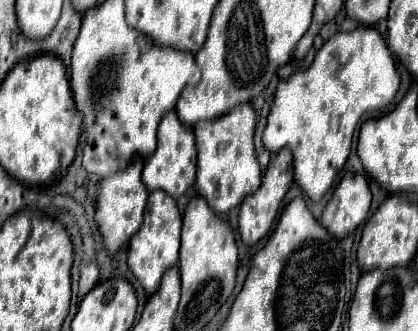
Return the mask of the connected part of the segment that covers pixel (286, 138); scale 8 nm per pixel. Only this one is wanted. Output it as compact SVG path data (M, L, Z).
M360 25L354 31L336 33L320 47L312 65L306 71L294 71L288 79L282 79L278 83L262 143L270 153L278 153L282 147L288 147L294 155L296 183L308 193L312 201L320 201L324 193L332 187L338 171L344 167L350 155L352 135L360 117L366 111L374 111L390 105L398 87L400 87L400 77L396 73L394 59L382 35L374 27Z

